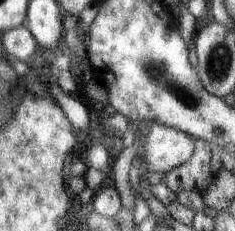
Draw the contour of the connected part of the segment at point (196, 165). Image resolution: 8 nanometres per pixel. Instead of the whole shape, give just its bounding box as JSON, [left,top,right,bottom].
[163,139,214,195]

